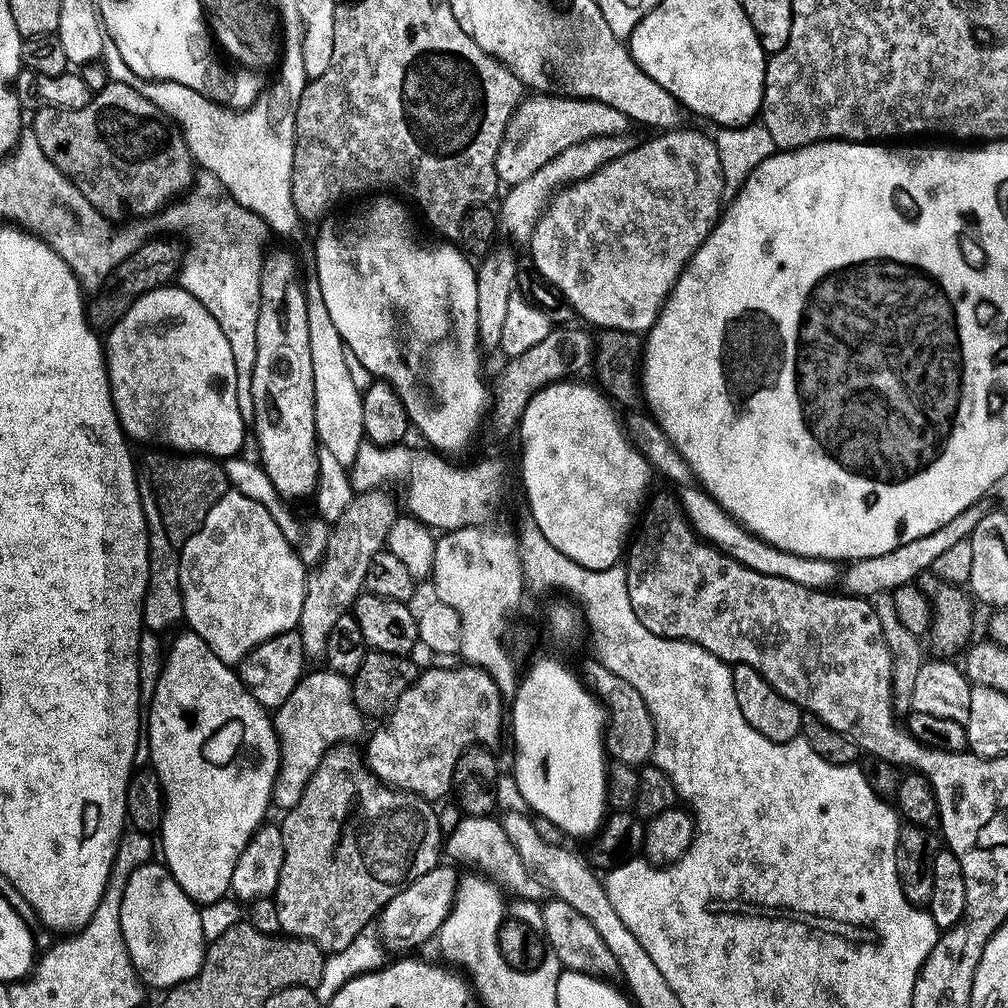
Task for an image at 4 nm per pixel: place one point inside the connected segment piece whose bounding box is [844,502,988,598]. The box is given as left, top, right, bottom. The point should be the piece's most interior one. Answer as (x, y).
(868, 577)

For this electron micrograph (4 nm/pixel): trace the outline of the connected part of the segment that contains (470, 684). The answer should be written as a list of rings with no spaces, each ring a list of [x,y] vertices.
[[[461,666],[462,668],[432,668],[421,671],[420,677],[413,682],[406,690],[406,694],[402,694],[402,698],[398,698],[396,703],[396,711],[387,717],[386,722],[372,736],[372,741],[368,744],[368,752],[366,748],[366,764],[373,776],[377,779],[387,782],[391,787],[405,792],[415,792],[417,796],[424,797],[429,802],[436,802],[439,796],[449,795],[450,789],[453,787],[452,775],[456,772],[456,763],[466,749],[473,746],[492,746],[495,740],[500,736],[500,727],[506,724],[506,700],[500,695],[499,688],[494,682],[494,678],[481,668],[471,666]]]

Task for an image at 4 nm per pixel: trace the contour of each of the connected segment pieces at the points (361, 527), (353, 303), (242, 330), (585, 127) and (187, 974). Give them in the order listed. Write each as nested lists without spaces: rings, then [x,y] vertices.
[[[377,490],[353,495],[345,512],[331,525],[324,557],[315,570],[307,573],[298,625],[305,657],[323,657],[327,653],[330,629],[334,622],[349,615],[357,596],[365,591],[364,579],[366,570],[370,567],[370,558],[385,551],[390,526],[398,515],[398,509],[392,505],[386,492]]]
[[[384,194],[376,200],[361,216],[356,216],[352,224],[343,228],[340,224],[325,223],[324,229],[320,232],[320,237],[316,240],[316,251],[314,257],[317,264],[318,282],[321,283],[322,300],[329,310],[330,319],[334,322],[334,327],[338,330],[344,341],[344,347],[349,352],[357,356],[357,365],[364,367],[369,372],[369,377],[386,380],[392,389],[398,394],[402,406],[408,415],[408,423],[413,429],[420,431],[420,436],[425,440],[425,445],[431,446],[437,453],[450,454],[448,452],[464,452],[472,444],[472,439],[480,432],[480,422],[485,421],[490,410],[490,384],[484,381],[484,360],[480,346],[480,335],[478,334],[478,286],[480,280],[476,272],[472,269],[473,261],[459,247],[456,248],[452,242],[436,242],[440,244],[423,244],[416,237],[416,232],[412,229],[412,220],[408,217],[408,212],[399,204],[399,199],[391,195]]]
[[[201,171],[193,179],[191,188],[159,213],[159,220],[161,226],[168,231],[165,233],[180,234],[176,232],[184,232],[188,240],[187,244],[185,238],[186,249],[181,259],[180,270],[177,272],[177,283],[179,287],[202,302],[206,310],[214,315],[214,320],[218,322],[226,340],[232,345],[231,350],[236,363],[236,373],[239,376],[239,398],[242,402],[247,401],[251,390],[252,364],[256,358],[256,309],[260,303],[261,270],[266,252],[264,244],[270,231],[264,221],[235,201],[231,194],[226,191],[222,182],[208,171]]]
[[[538,92],[523,97],[508,123],[507,134],[495,159],[495,172],[505,187],[524,182],[569,146],[591,137],[620,136],[630,128],[628,116],[622,114],[622,110],[614,110],[614,106],[573,96],[562,99],[542,95]]]
[[[149,862],[132,871],[126,882],[126,890],[122,894],[120,925],[122,938],[126,942],[128,959],[132,961],[135,975],[141,981],[144,979],[152,988],[167,990],[176,984],[181,984],[184,980],[194,978],[194,974],[198,974],[204,961],[206,947],[200,914],[201,909],[196,901],[188,897],[186,890],[182,890],[182,886],[178,886],[178,882],[163,863]]]

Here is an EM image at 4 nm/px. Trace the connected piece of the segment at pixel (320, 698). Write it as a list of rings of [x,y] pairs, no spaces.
[[[309,671],[302,676],[290,698],[286,698],[286,702],[282,702],[282,706],[274,712],[280,765],[272,786],[272,804],[280,807],[280,810],[293,808],[298,798],[302,798],[306,782],[310,782],[314,770],[318,770],[329,750],[341,741],[351,741],[351,736],[360,736],[364,732],[366,718],[354,702],[349,677],[340,672],[323,671]]]

